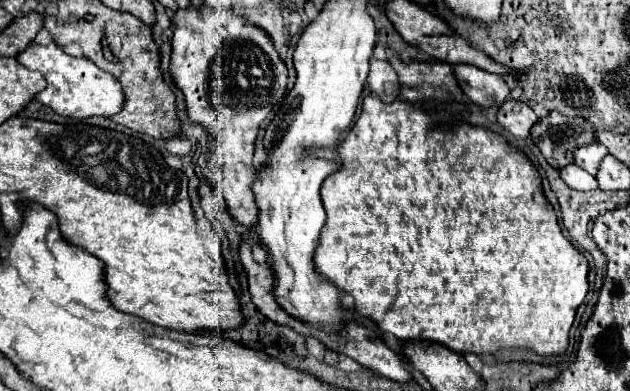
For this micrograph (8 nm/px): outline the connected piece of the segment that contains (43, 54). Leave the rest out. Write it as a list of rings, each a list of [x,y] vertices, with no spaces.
[[[56,42],[42,46],[42,44],[30,44],[26,50],[22,50],[16,60],[32,70],[38,70],[44,74],[48,86],[36,96],[38,102],[50,106],[60,116],[70,118],[90,118],[90,116],[112,116],[122,110],[124,94],[116,78],[112,74],[98,68],[88,58],[74,58],[68,56]]]

